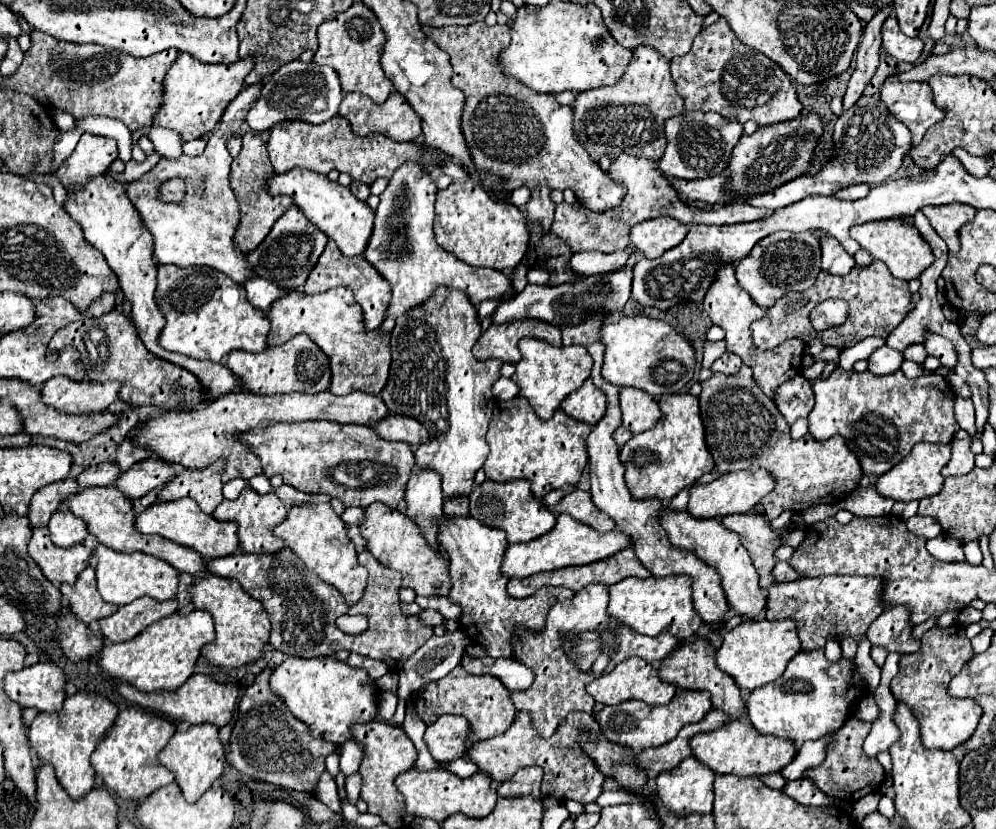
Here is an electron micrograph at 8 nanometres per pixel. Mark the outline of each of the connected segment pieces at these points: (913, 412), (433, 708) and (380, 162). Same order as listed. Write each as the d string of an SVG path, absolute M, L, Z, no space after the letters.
M839 367L825 381L815 381L813 391L815 407L807 417L809 433L819 441L843 435L869 477L879 477L901 463L915 443L951 443L959 431L953 415L955 393L943 375L909 379L899 369L879 377L869 371L855 373Z
M457 665L447 677L423 685L423 689L419 689L419 693L413 695L413 699L419 699L419 705L423 707L421 715L425 723L433 723L437 721L439 715L445 715L445 713L463 715L469 723L469 735L467 735L469 743L505 733L517 713L513 711L511 693L499 679L491 675L471 675L461 665Z
M341 115L321 125L311 125L303 121L277 123L269 131L267 149L269 149L269 159L273 163L275 173L283 173L297 167L297 169L309 169L309 171L327 175L331 169L337 169L341 173L343 171L349 173L355 181L365 183L365 185L371 185L377 177L391 179L395 169L399 169L403 161L415 161L415 163L423 161L423 169L431 173L435 167L441 167L445 159L449 159L447 153L439 149L429 149L427 145L417 143L417 141L397 143L379 133L369 135L369 137L357 137L351 125L347 123L347 119L343 119Z

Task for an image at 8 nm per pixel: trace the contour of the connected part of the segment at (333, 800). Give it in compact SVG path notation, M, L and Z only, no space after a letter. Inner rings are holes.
M323 773L315 791L315 797L325 803L333 813L341 813L341 801L339 801L339 793L337 793L337 785L335 779L329 773Z

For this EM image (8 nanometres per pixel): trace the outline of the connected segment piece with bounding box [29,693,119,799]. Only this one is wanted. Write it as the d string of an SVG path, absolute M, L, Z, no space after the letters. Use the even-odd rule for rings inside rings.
M77 693L67 697L63 709L57 713L39 713L29 727L29 745L35 755L43 763L51 763L57 775L59 785L65 787L71 799L81 799L85 793L93 789L95 771L89 763L91 753L95 751L101 737L113 725L117 717L117 707L107 697L87 697L85 693Z

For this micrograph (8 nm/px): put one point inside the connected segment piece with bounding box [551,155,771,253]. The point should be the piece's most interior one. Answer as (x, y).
(649, 195)

